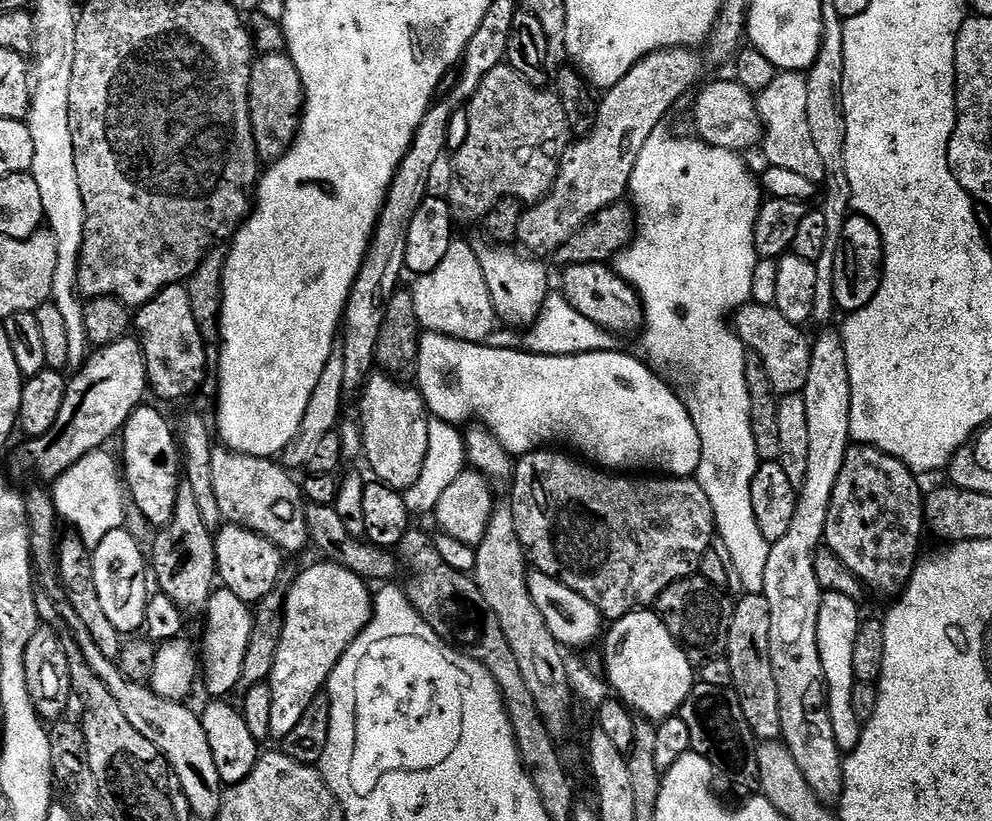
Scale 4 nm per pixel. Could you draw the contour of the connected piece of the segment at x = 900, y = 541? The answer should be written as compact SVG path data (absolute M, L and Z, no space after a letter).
M853 443L849 447L846 458L842 462L842 471L838 473L838 482L834 482L834 494L830 498L830 510L826 514L826 530L824 531L823 543L833 552L838 559L844 563L853 574L858 577L865 589L877 592L880 596L899 597L900 593L908 587L910 578L914 574L920 552L920 539L926 536L926 525L924 522L924 497L925 493L920 492L920 484L917 477L902 462L898 462L898 458L894 458L890 454L886 454L882 450L878 450L874 446L866 446L865 444Z

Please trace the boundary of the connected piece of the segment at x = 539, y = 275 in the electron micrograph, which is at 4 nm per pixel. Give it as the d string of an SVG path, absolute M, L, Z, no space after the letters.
M495 242L487 243L475 245L476 257L482 266L482 274L486 274L490 302L494 306L499 323L517 330L527 329L538 318L550 294L548 272L540 265L543 263L539 259L528 254L519 256L514 250L515 247L501 246Z

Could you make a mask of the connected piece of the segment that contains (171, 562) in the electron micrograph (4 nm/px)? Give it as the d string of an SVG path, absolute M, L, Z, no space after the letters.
M181 483L174 514L165 528L155 533L156 542L150 548L150 572L160 583L159 591L180 607L180 611L191 614L207 609L208 600L218 584L216 570L216 537L202 522L201 509L194 498L193 487Z

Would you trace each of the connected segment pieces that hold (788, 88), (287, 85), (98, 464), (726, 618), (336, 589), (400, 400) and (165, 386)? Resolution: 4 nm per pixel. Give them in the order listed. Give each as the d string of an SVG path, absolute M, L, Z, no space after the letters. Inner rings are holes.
M781 71L766 86L766 90L758 93L756 109L760 121L764 123L762 149L767 163L774 168L791 170L794 174L802 174L802 178L810 178L810 182L819 185L824 178L822 158L818 158L818 150L814 150L814 141L810 138L810 126L806 122L806 82L804 72Z
M279 52L269 56L261 55L252 65L250 78L250 122L256 143L256 153L261 161L275 162L287 154L296 134L300 131L300 118L304 110L304 87L294 66L292 57Z
M108 450L86 454L77 464L50 488L61 521L73 524L75 535L91 550L96 548L110 530L118 530L126 524L126 488L122 483L122 472L118 460Z
M697 574L674 582L656 599L656 615L662 618L666 630L670 630L680 647L688 653L689 660L703 662L727 653L730 622L734 618L734 600L728 594Z
M320 562L312 564L292 584L284 599L284 630L282 642L278 648L278 658L274 662L271 686L274 694L274 707L270 713L271 739L283 742L286 734L298 726L306 706L316 696L325 691L334 666L346 654L348 647L364 633L364 627L372 621L374 592L369 581L363 580L358 574L346 570L340 564Z
M373 374L365 382L358 399L363 459L368 459L368 468L379 483L390 486L396 492L408 492L422 475L426 450L430 447L430 413L424 395L420 393L419 387L409 386L391 376Z
M184 284L164 288L148 304L143 304L134 316L134 332L146 358L148 386L151 395L160 400L184 400L201 391L208 376L209 345L194 322L190 294ZM200 388L200 389L199 389Z

